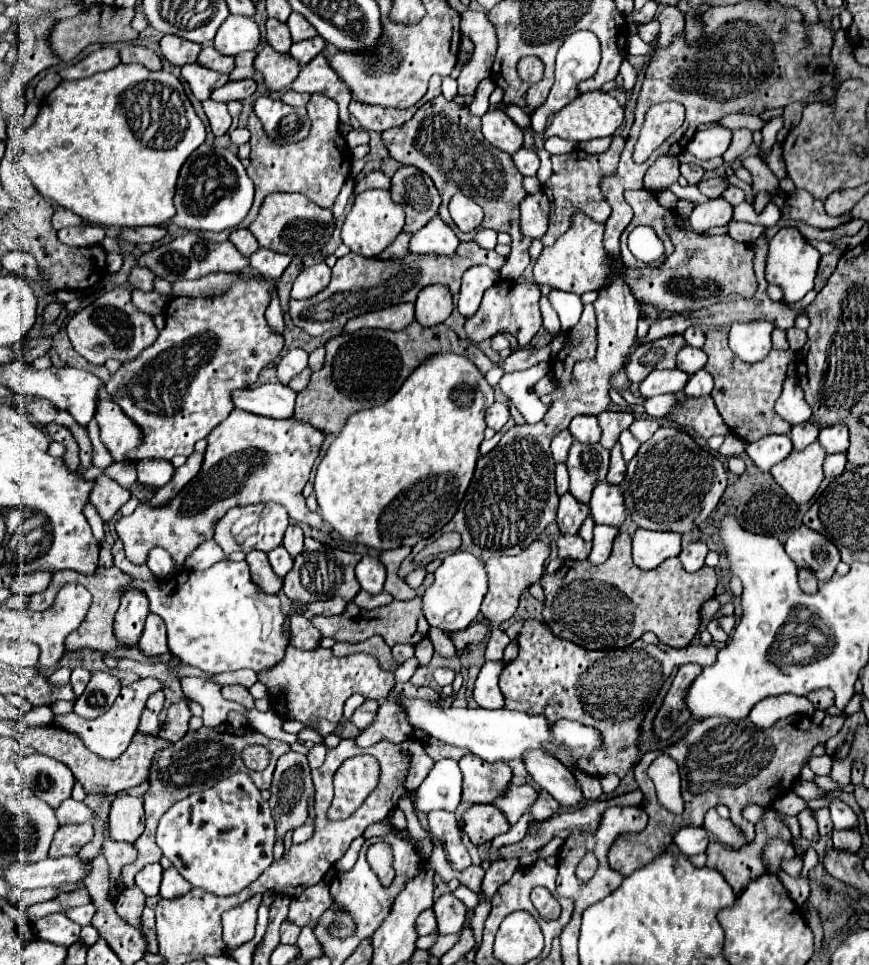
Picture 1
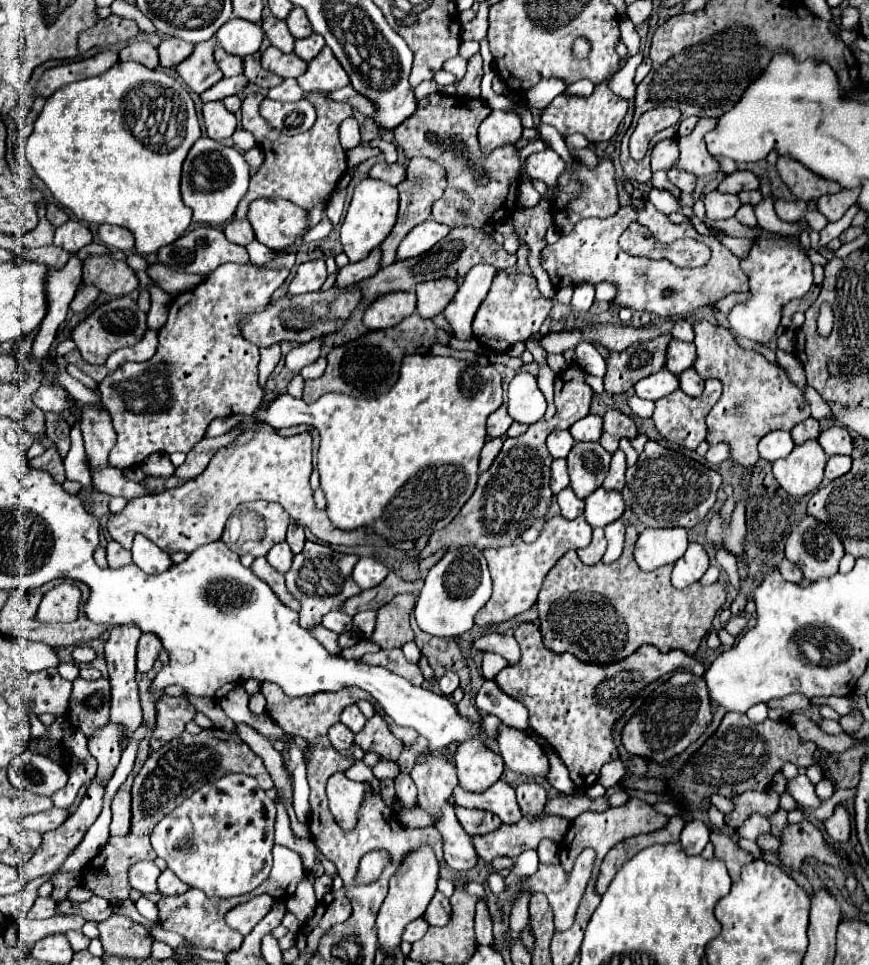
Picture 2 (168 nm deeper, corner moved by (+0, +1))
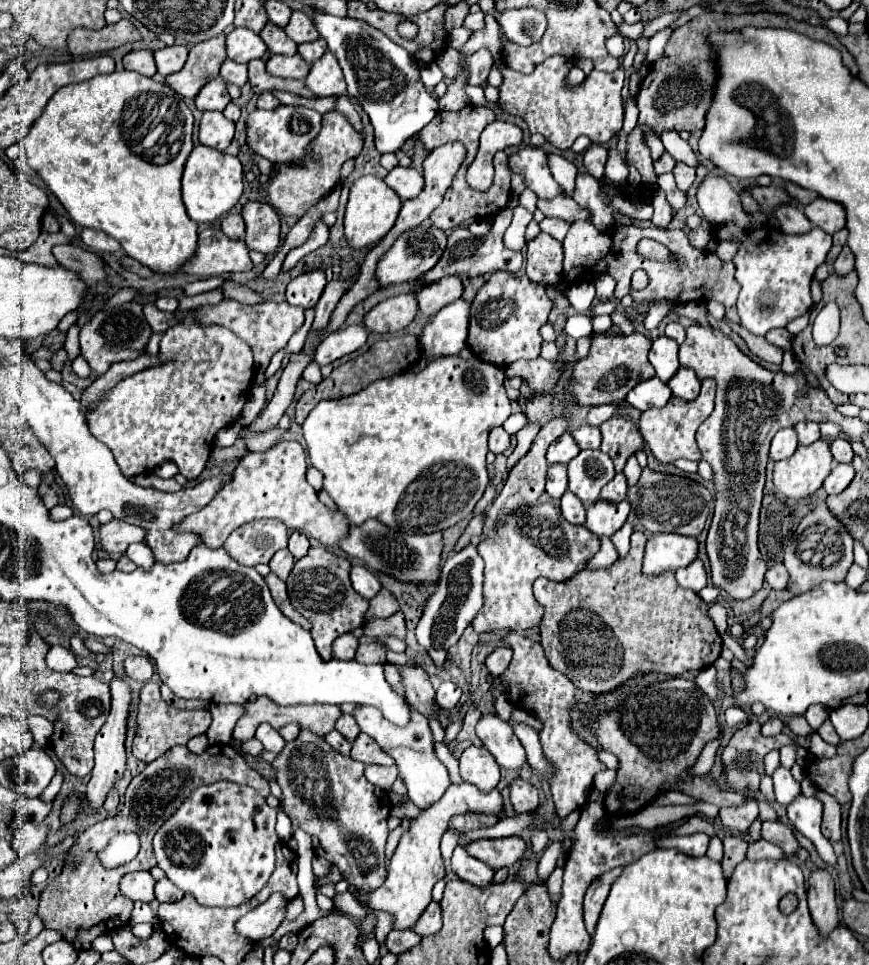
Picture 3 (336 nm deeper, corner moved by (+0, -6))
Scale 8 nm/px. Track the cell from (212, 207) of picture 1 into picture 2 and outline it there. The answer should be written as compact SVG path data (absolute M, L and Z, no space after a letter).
M200 137L192 145L184 161L180 191L182 201L194 211L192 215L194 223L220 227L232 219L238 203L248 191L248 183L250 183L250 167L240 151L236 151L234 147L226 147L210 137Z

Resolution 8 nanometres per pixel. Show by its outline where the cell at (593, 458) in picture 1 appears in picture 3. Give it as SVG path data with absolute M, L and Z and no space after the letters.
M582 450L568 464L568 490L574 492L584 506L598 500L606 482L614 478L614 464L608 454L600 450Z

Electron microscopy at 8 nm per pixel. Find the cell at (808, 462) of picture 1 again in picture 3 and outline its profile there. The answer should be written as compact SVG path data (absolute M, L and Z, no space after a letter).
M820 438L810 446L800 446L788 460L776 462L774 486L788 498L806 498L822 486L832 466L830 440Z

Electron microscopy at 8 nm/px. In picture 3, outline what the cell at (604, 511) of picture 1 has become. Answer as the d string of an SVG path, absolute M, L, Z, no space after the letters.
M598 500L592 506L588 506L588 530L596 536L612 536L624 526L628 512L630 504L626 500L618 504Z

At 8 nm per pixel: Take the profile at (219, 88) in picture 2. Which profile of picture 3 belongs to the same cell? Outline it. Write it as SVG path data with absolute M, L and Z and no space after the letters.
M214 78L210 80L210 84L204 84L202 90L198 92L198 96L194 98L194 104L198 110L206 112L206 110L224 110L230 102L228 90L226 90L226 82L222 78Z

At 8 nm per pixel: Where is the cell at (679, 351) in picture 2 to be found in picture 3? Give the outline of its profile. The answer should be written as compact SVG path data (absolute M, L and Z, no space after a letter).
M658 336L650 348L650 364L654 366L656 376L662 382L668 382L680 368L678 344L674 340L670 340L668 336Z

